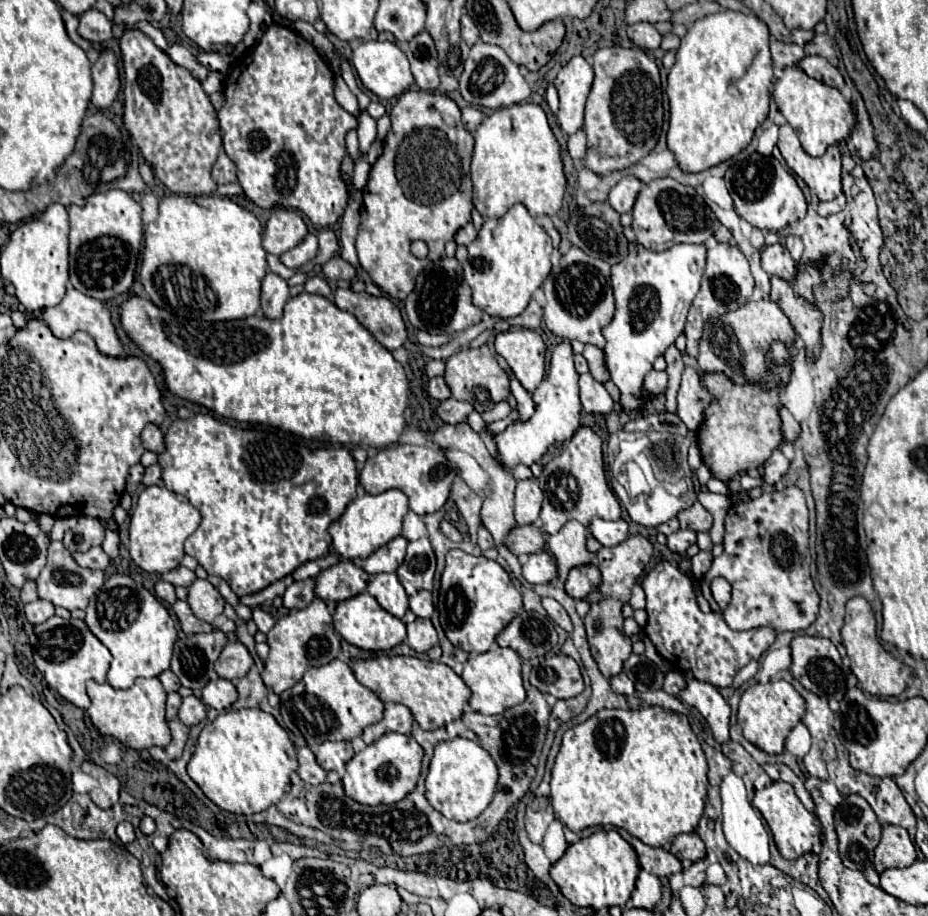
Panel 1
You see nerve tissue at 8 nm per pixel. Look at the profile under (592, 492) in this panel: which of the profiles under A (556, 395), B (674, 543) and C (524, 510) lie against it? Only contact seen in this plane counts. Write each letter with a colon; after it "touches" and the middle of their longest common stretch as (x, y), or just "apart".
A: touches (573, 434)
B: apart
C: touches (542, 494)

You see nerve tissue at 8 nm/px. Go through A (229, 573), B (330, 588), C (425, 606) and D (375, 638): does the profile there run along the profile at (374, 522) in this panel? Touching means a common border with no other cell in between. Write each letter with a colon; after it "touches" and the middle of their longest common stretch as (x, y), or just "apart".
A: touches (338, 518)
B: touches (348, 558)
C: apart
D: apart

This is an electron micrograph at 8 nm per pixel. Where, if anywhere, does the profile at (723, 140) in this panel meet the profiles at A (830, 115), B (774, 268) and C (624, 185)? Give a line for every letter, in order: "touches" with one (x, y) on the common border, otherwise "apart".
A: touches (770, 89)
B: apart
C: apart

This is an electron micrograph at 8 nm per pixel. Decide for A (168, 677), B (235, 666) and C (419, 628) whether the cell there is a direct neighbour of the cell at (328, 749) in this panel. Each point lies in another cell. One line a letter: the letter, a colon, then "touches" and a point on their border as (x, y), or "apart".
A: apart
B: apart
C: apart

